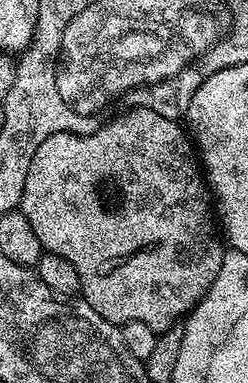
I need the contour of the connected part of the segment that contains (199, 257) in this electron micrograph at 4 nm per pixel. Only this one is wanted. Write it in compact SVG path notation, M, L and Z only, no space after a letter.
M133 107L130 110L130 113L125 113L122 117L114 116L106 120L105 124L93 133L56 133L43 139L43 143L39 143L31 159L31 167L27 171L27 183L23 183L19 212L27 219L27 223L31 223L31 231L39 235L39 243L44 252L54 253L67 259L67 263L71 263L71 267L79 271L80 296L95 311L99 311L103 319L118 327L132 321L147 323L147 327L151 327L156 333L161 333L164 329L178 324L205 296L211 283L215 283L215 275L219 275L219 267L223 263L226 250L223 248L219 229L215 224L215 213L211 208L211 193L207 188L203 169L199 164L199 157L195 152L190 134L182 126L181 130L177 126L180 124L172 117L164 117L155 111L140 107Z

